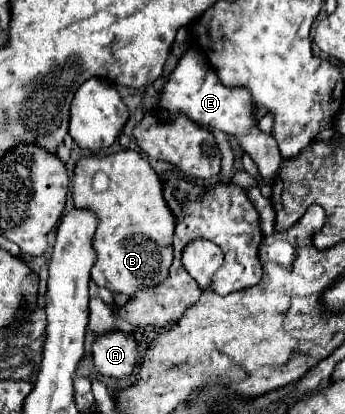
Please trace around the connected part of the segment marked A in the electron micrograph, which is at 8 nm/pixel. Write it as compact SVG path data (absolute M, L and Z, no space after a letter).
M105 333L93 343L93 363L105 377L127 379L137 367L137 341L129 333Z

